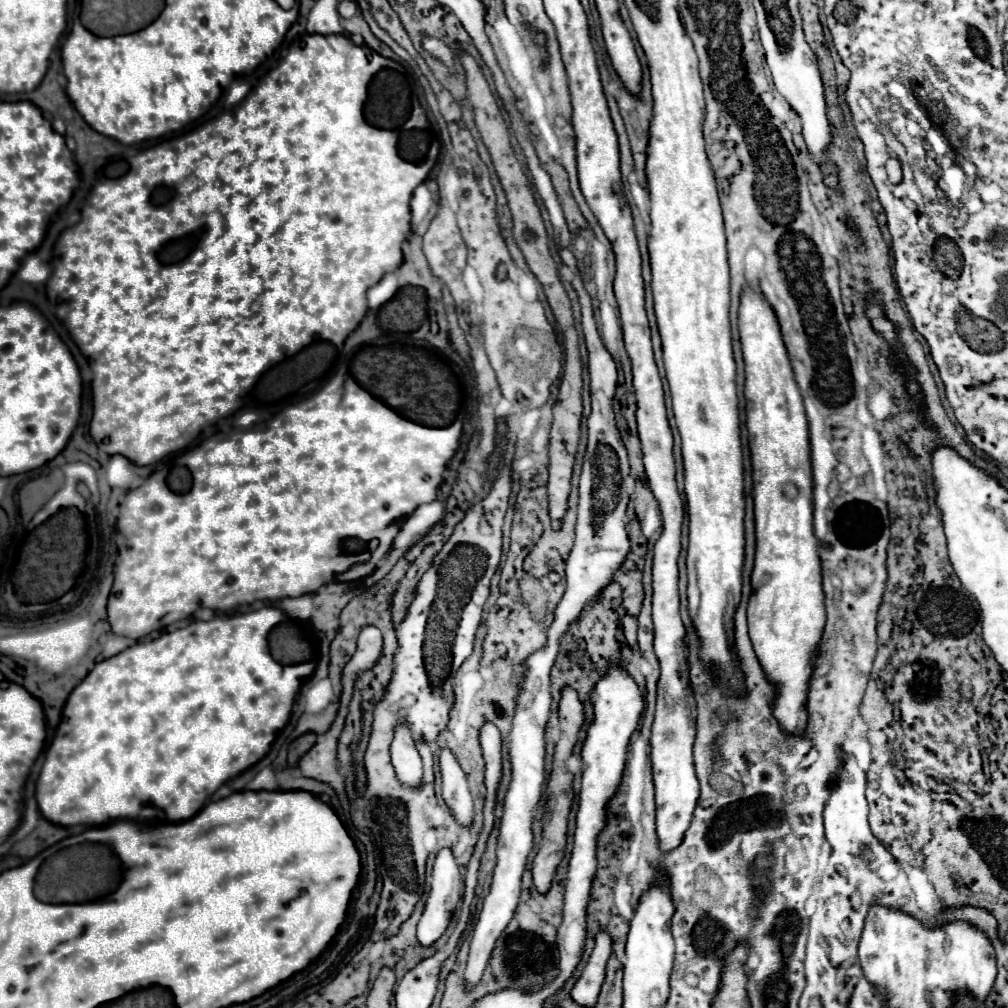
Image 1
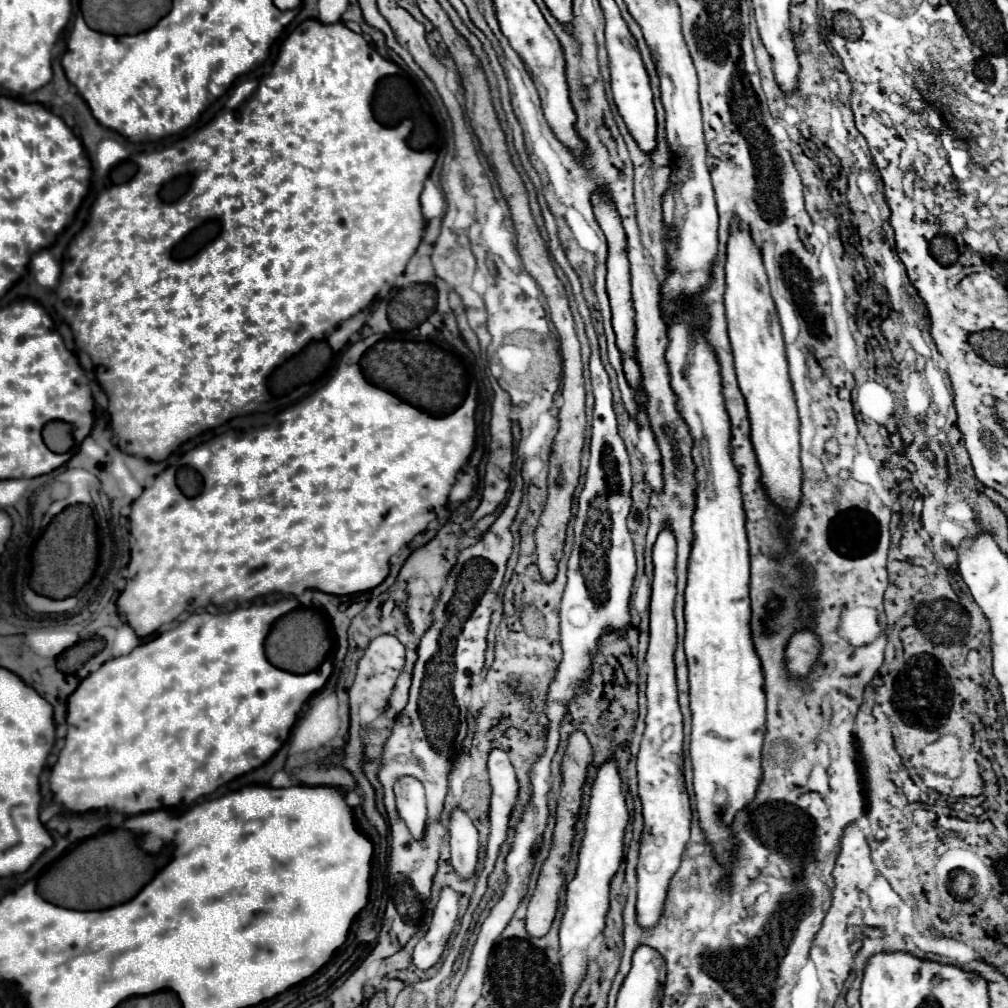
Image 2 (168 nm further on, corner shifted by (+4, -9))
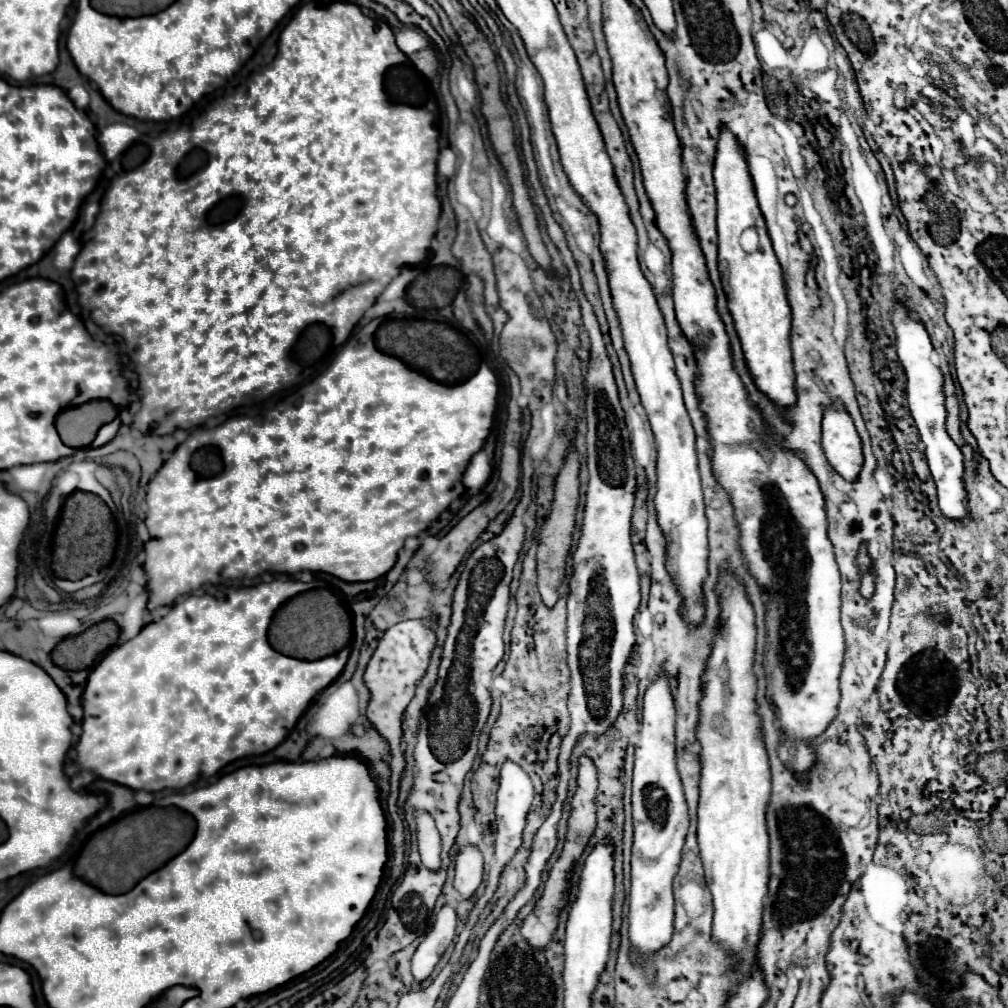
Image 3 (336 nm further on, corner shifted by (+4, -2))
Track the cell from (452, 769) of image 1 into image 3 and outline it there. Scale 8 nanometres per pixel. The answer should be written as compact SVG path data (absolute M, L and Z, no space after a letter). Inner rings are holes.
M464 846L456 856L456 876L454 888L458 890L462 900L470 900L478 886L482 884L484 870L482 870L482 854L476 846Z

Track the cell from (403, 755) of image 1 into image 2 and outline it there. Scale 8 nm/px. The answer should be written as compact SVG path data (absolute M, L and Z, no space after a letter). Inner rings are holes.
M404 775L394 783L396 807L408 829L414 837L424 837L424 823L426 823L426 801L424 801L424 785L412 777Z

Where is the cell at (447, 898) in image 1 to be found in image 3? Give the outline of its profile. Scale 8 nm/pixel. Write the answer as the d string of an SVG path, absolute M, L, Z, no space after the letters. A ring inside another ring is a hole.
M444 906L436 914L436 922L430 934L426 934L426 938L420 942L412 956L412 976L416 978L416 982L424 982L434 972L442 954L454 940L456 922L456 912L450 906Z

